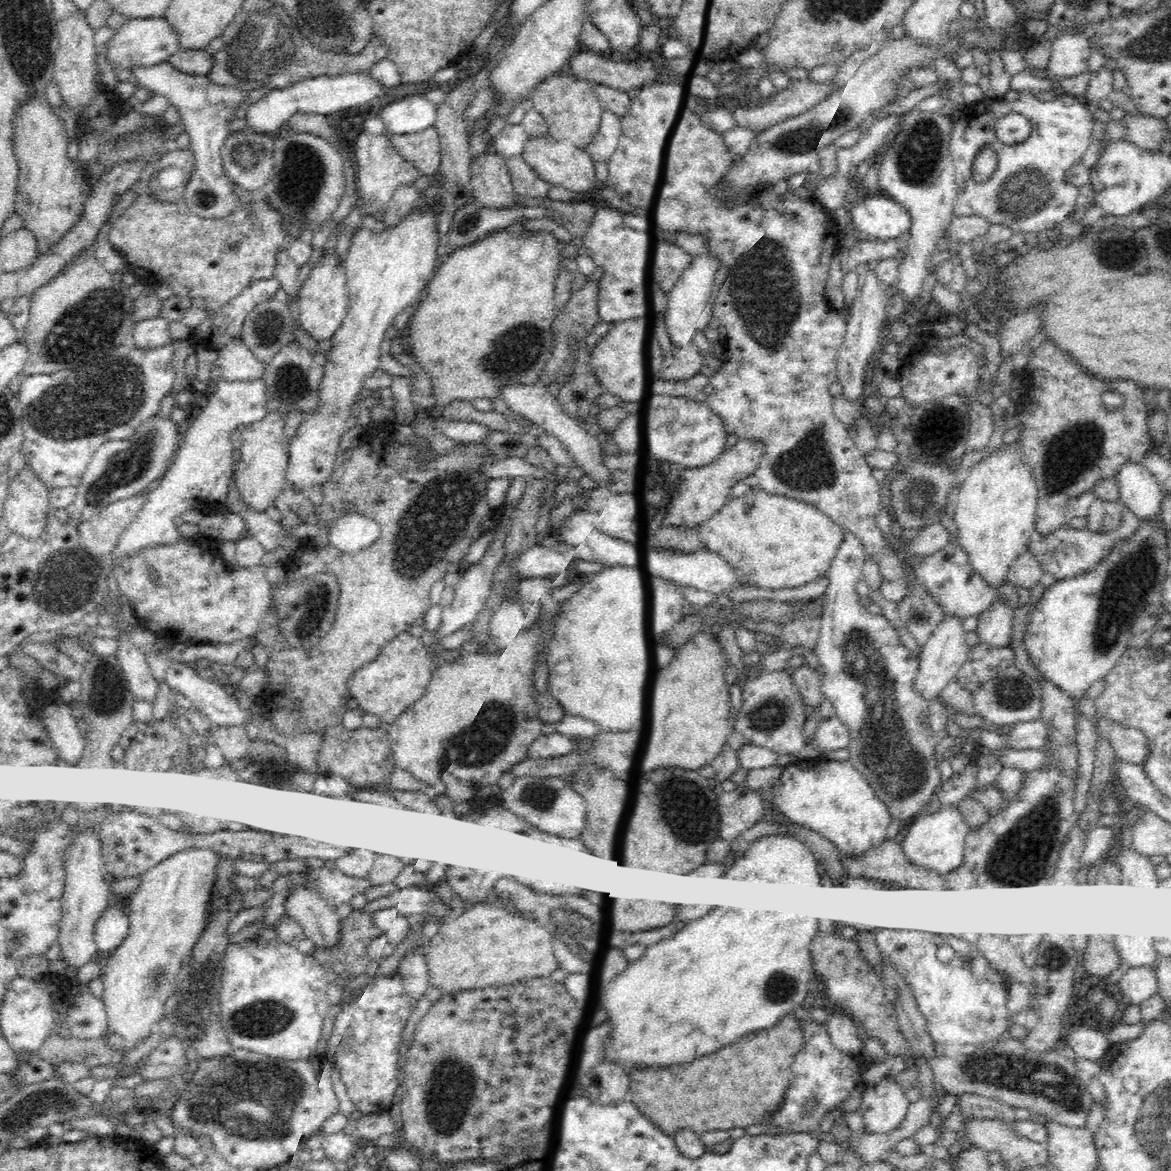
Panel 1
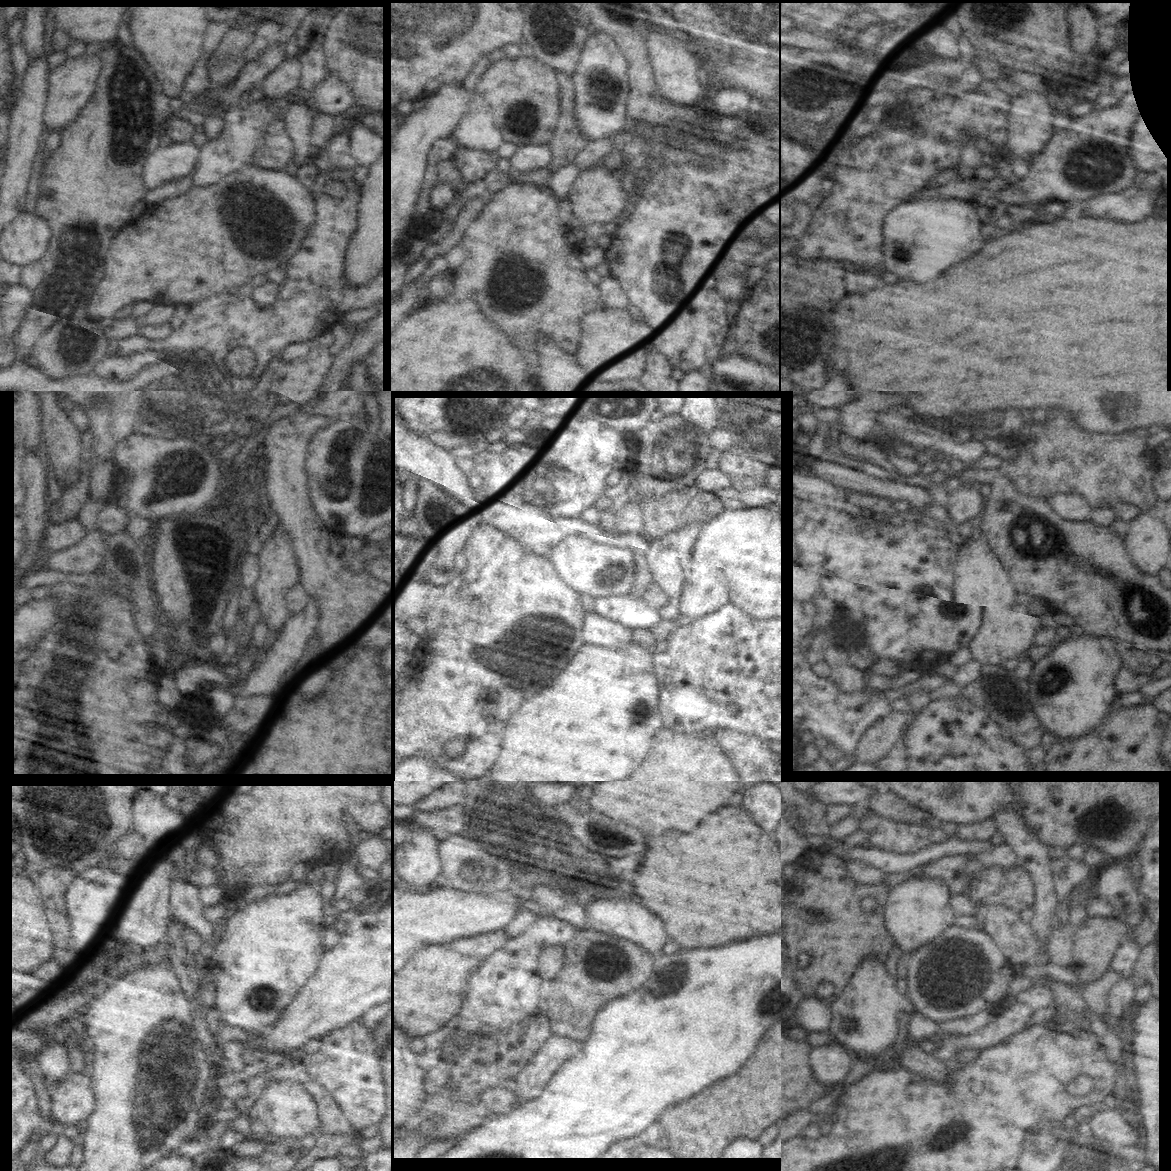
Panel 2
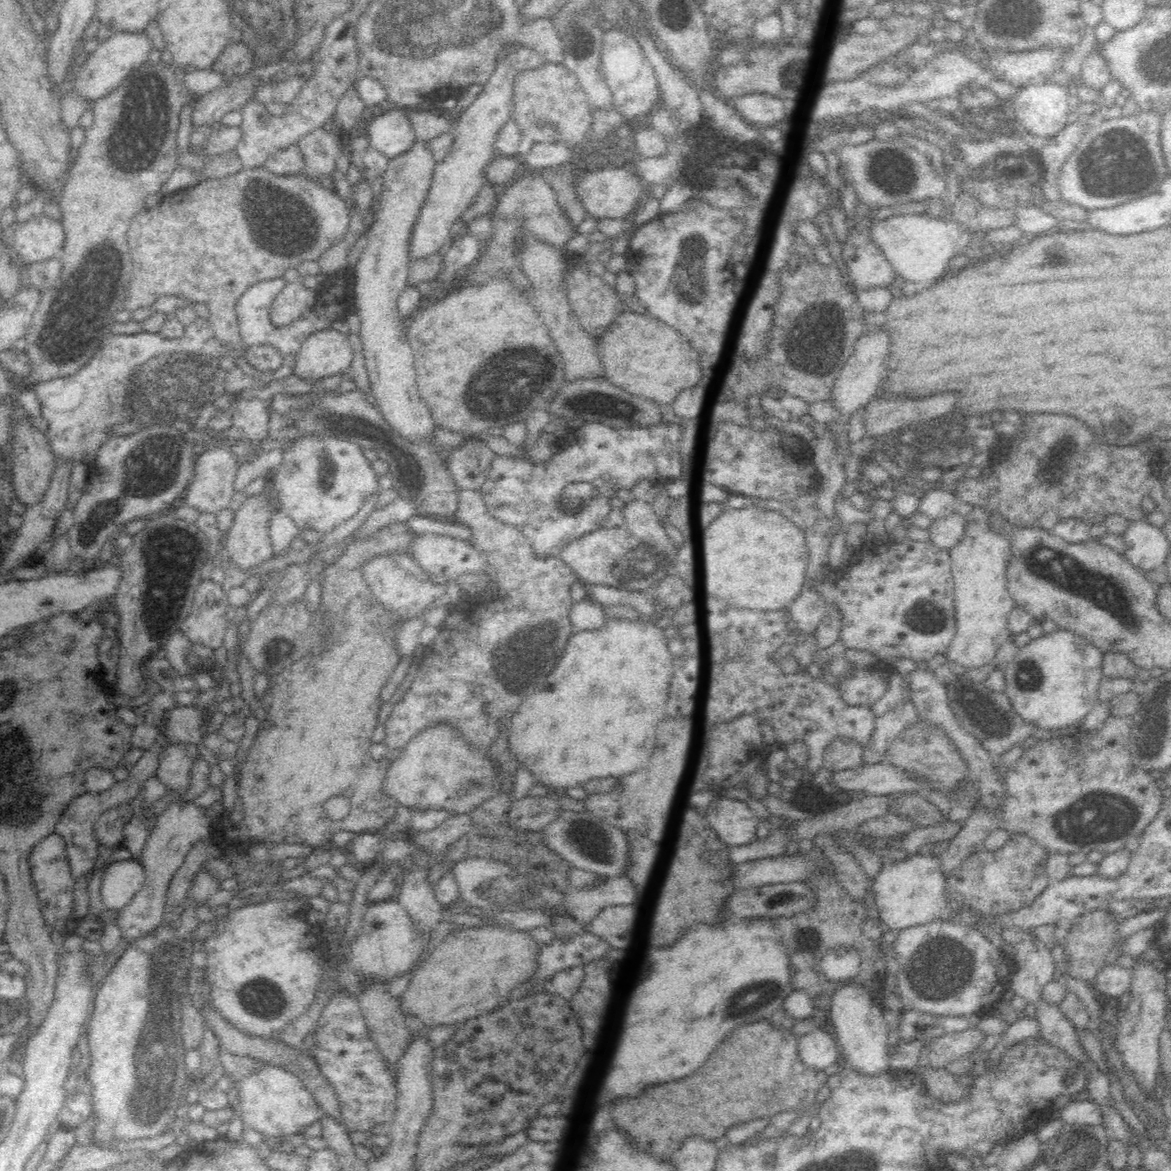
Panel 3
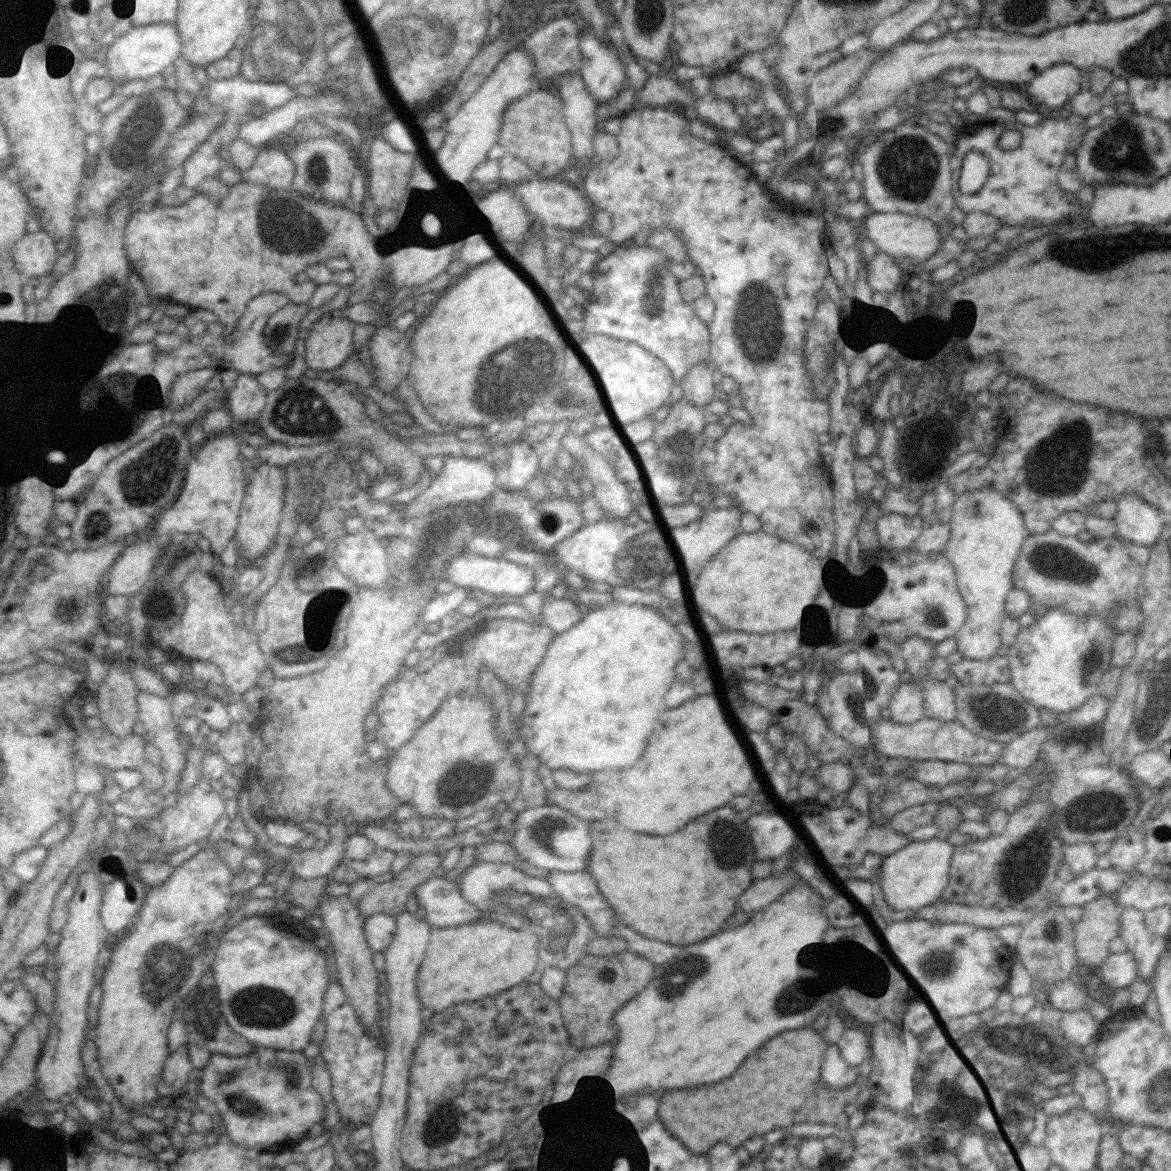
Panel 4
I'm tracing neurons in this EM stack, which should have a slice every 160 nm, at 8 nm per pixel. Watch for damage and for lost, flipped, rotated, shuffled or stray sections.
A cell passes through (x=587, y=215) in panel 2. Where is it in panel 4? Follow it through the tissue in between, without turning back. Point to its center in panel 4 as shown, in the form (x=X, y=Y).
(x=552, y=202)

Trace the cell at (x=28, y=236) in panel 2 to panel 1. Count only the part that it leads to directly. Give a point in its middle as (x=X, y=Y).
(x=17, y=252)

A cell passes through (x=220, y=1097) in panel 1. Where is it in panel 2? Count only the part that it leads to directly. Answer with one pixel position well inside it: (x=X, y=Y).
(x=288, y=1110)

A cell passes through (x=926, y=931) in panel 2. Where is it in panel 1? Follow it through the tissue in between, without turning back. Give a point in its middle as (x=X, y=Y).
(x=936, y=841)

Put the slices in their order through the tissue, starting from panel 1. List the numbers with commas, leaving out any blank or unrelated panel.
1, 4, 3, 2

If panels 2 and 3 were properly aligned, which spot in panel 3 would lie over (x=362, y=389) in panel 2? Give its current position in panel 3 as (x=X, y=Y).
(x=390, y=382)

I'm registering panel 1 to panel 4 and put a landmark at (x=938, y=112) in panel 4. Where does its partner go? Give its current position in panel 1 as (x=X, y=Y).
(x=943, y=98)

